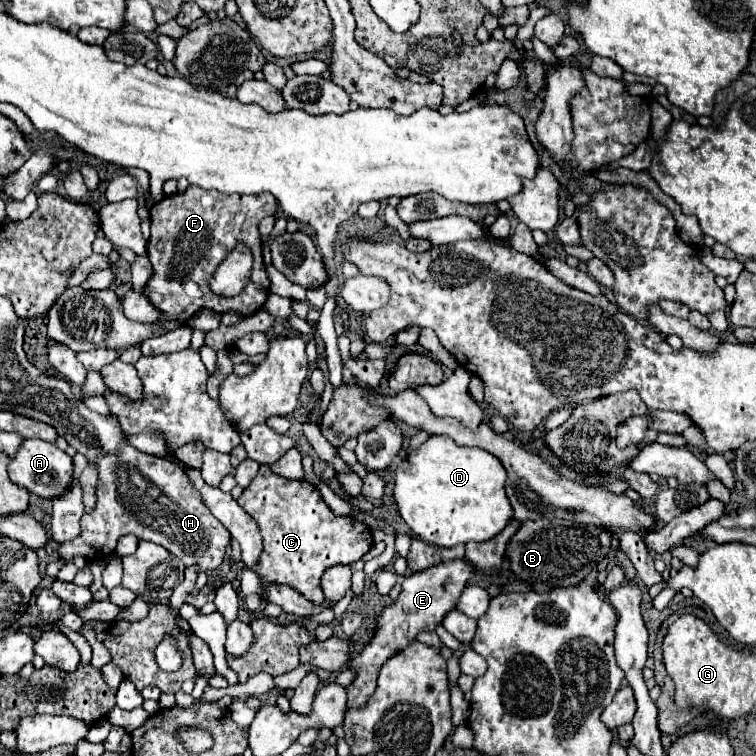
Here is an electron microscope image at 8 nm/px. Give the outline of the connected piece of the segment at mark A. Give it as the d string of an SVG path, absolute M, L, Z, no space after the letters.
M24 440L20 452L16 452L16 456L10 460L8 474L14 484L30 490L40 498L60 498L74 480L74 464L64 450L56 448L56 444L42 440Z

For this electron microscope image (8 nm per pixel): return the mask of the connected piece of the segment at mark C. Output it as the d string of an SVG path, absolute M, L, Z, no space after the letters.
M262 466L256 480L242 492L238 504L256 520L262 534L262 554L250 570L264 582L288 584L314 604L324 600L320 590L322 574L336 564L352 564L360 560L372 546L370 528L350 516L336 516L316 486L298 480L286 480Z

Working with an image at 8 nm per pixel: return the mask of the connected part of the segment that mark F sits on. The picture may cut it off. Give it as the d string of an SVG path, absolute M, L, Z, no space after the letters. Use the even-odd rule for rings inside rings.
M190 186L184 194L162 198L150 208L152 230L148 240L148 258L154 274L144 288L144 296L168 320L176 320L180 324L188 324L188 320L200 310L212 310L216 314L230 310L240 316L258 312L264 306L270 288L270 280L262 264L262 238L258 222L272 214L276 214L276 198L268 194L220 194L200 186ZM238 242L244 242L254 256L250 284L238 296L216 296L208 290L208 278L218 262L222 262Z

